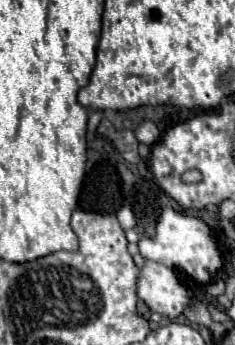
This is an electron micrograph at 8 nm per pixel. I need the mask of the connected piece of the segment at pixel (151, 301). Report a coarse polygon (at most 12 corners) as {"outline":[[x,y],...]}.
{"outline":[[144,260],[138,298],[178,318],[192,302],[174,270]]}

